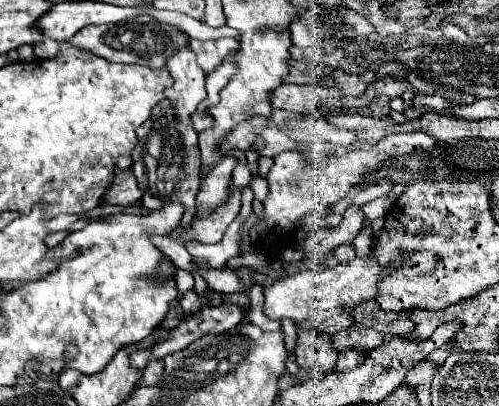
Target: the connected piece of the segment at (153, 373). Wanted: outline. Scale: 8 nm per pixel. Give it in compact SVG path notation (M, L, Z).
M154 359L152 363L148 363L148 367L144 369L142 379L136 383L136 387L146 387L152 383L160 383L160 375L164 375L164 361L162 359Z

